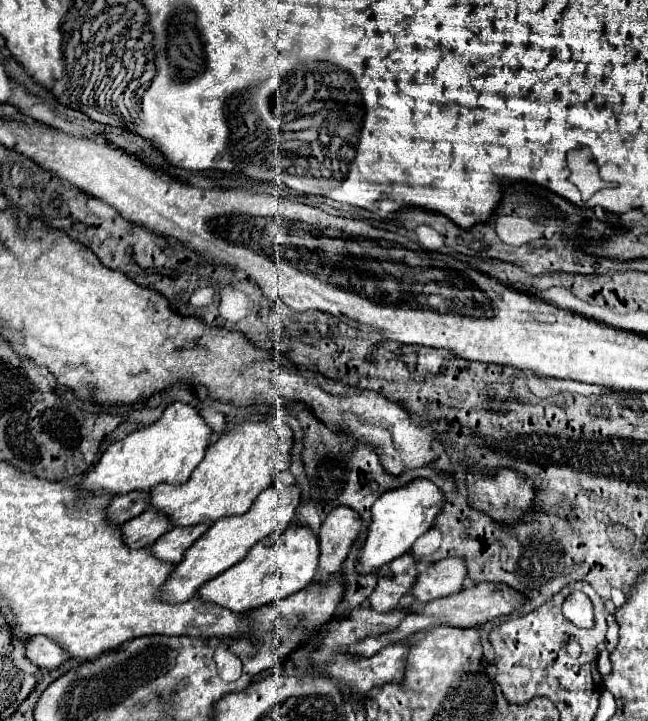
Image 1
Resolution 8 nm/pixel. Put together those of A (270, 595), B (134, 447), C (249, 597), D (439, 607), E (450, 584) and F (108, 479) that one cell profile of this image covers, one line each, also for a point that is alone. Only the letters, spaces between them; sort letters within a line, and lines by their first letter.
A C
B F
D
E

